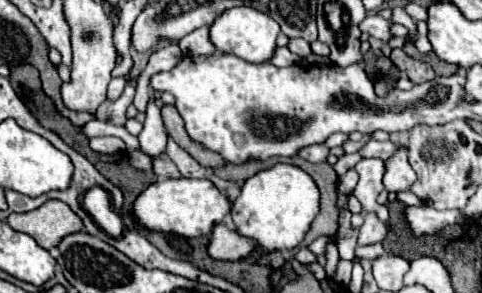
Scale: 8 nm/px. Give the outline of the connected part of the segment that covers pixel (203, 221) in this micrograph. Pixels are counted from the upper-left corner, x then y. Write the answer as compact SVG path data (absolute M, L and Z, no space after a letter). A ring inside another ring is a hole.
M164 179L148 185L140 197L134 199L132 217L142 229L154 229L156 233L178 233L182 237L208 235L214 223L220 223L230 211L230 199L226 199L208 179Z

